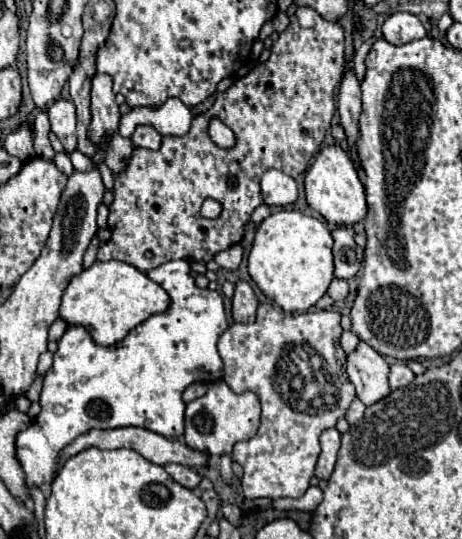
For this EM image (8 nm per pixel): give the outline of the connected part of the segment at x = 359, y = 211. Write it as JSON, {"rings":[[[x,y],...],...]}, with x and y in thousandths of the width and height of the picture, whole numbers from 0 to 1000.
{"rings":[[[734,267],[703,271],[682,286],[677,301],[660,319],[660,364],[665,364],[665,378],[677,390],[686,390],[712,416],[729,416],[729,419],[773,416],[794,397],[790,349],[755,293],[755,282]]]}

